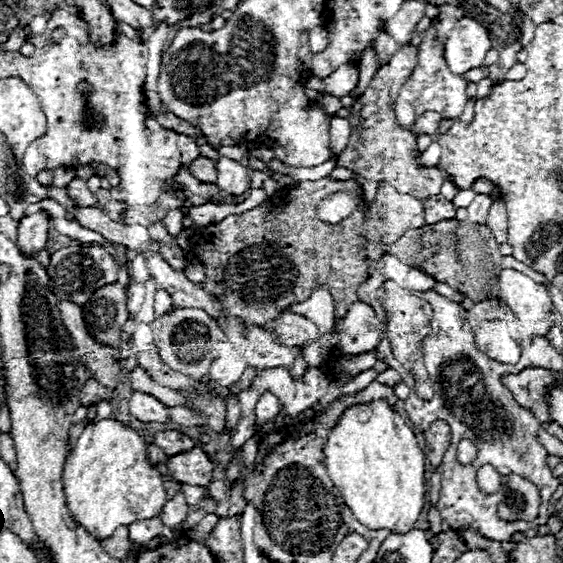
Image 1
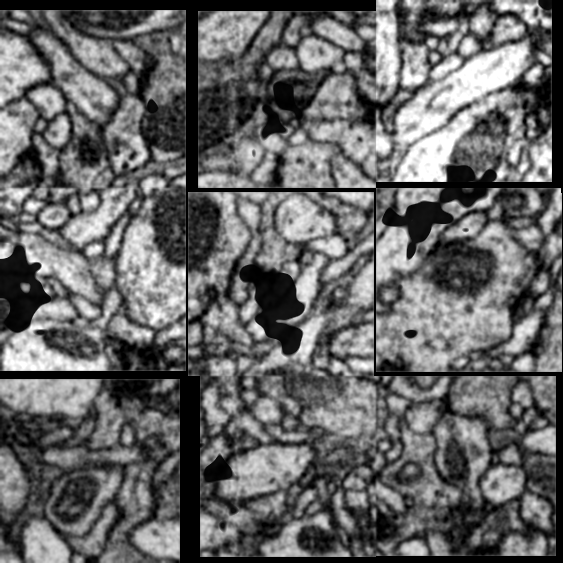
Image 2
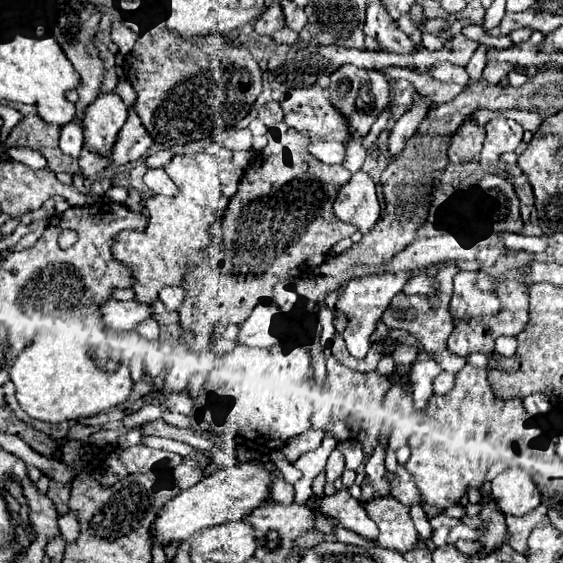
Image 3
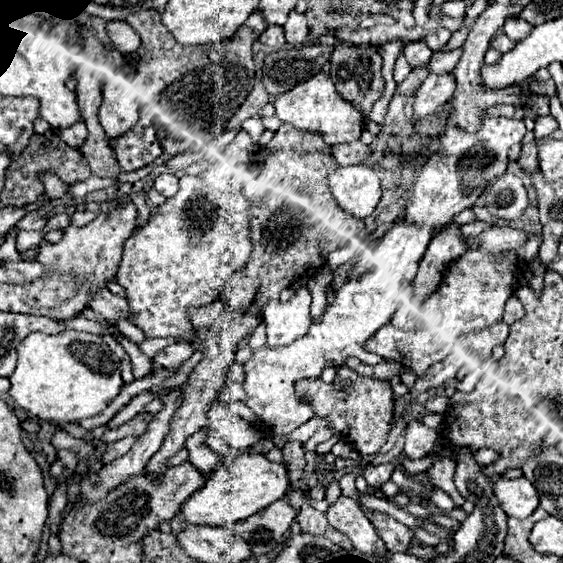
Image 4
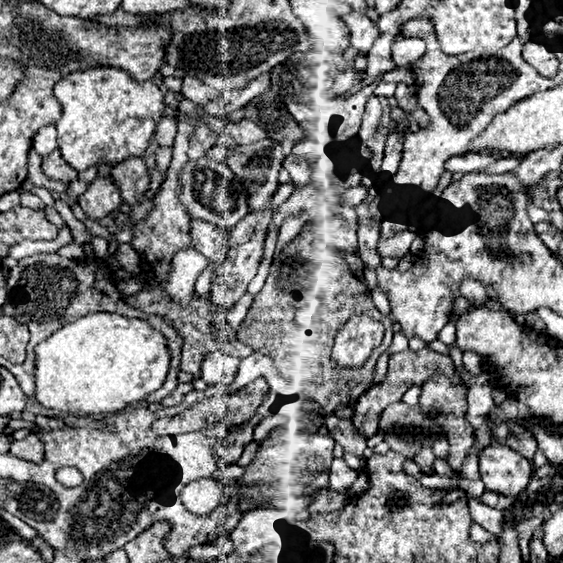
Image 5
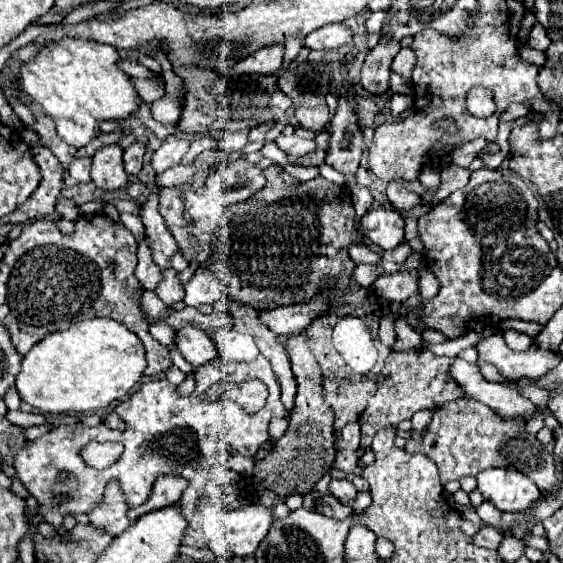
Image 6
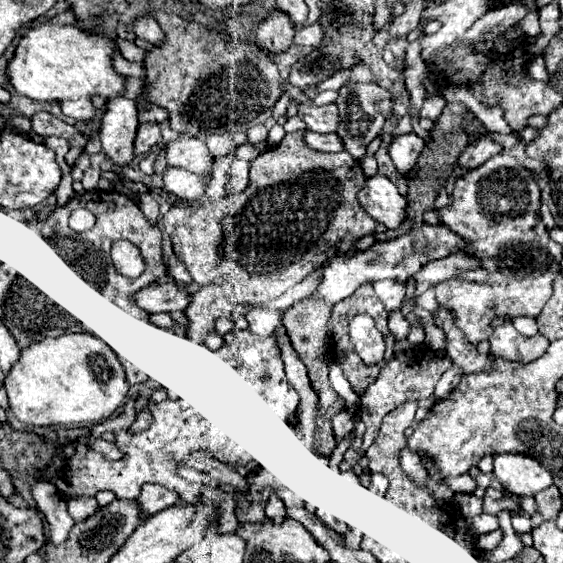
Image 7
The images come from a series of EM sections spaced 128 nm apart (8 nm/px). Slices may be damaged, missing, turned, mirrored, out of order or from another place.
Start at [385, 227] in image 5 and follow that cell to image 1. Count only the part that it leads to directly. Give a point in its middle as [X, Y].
[205, 169]

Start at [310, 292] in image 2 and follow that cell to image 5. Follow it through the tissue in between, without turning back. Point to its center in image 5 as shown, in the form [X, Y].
[218, 369]

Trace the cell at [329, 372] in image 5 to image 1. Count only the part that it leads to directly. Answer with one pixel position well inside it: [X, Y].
[258, 262]

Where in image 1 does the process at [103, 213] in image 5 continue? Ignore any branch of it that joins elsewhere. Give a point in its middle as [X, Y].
[193, 466]

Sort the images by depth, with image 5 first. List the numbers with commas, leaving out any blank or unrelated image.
5, 1, 6, 7, 3, 4, 2

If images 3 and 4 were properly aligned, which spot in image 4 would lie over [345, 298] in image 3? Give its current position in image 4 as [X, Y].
[357, 304]

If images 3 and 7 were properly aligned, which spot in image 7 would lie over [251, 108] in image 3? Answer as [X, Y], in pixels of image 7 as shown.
[263, 102]

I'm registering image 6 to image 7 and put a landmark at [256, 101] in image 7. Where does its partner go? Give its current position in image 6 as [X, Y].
[250, 110]

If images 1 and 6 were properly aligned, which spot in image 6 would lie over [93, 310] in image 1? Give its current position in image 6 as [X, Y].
[267, 91]

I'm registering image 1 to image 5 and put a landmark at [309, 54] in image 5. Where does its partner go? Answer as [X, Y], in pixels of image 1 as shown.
[46, 274]

